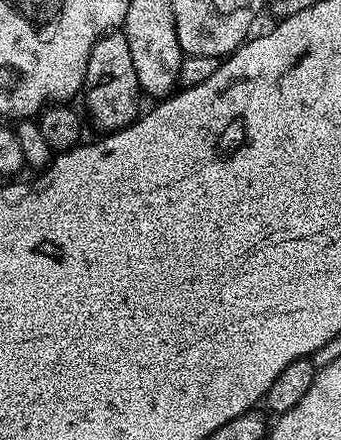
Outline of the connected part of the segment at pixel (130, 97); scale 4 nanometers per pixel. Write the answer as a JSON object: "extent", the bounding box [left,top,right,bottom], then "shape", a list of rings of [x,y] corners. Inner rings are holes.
{"extent":[83,30,143,134],"shape":[[[114,30],[105,36],[101,36],[99,38],[99,42],[95,42],[95,46],[91,51],[89,52],[89,57],[87,58],[87,70],[85,71],[85,86],[83,89],[83,97],[85,96],[85,108],[84,111],[87,113],[89,111],[89,116],[91,119],[93,119],[93,124],[95,127],[98,128],[98,133],[101,134],[108,134],[111,132],[117,132],[121,128],[126,128],[128,124],[133,123],[134,120],[137,119],[139,115],[139,109],[137,109],[137,103],[140,102],[140,100],[143,100],[143,93],[141,90],[141,87],[139,86],[139,78],[135,74],[135,62],[131,62],[131,46],[127,46],[127,38],[125,37],[124,31],[121,30]]]}

